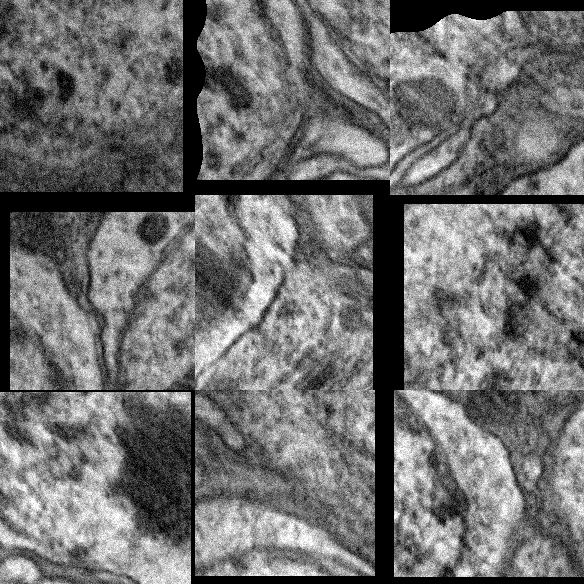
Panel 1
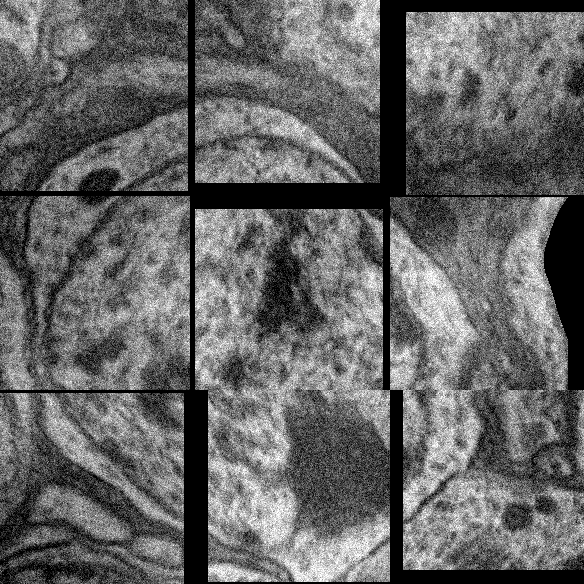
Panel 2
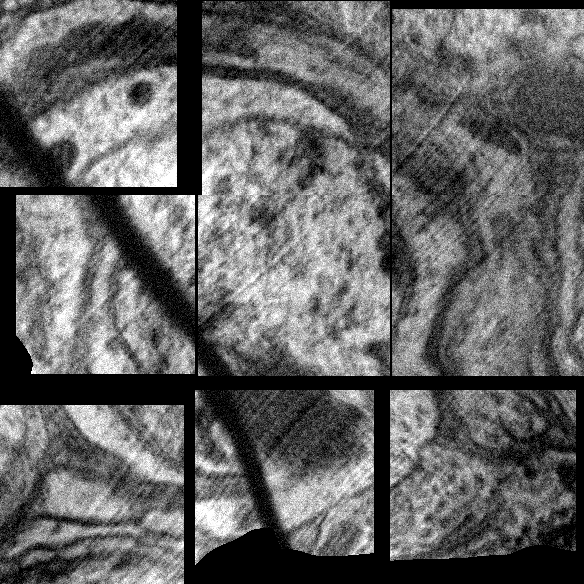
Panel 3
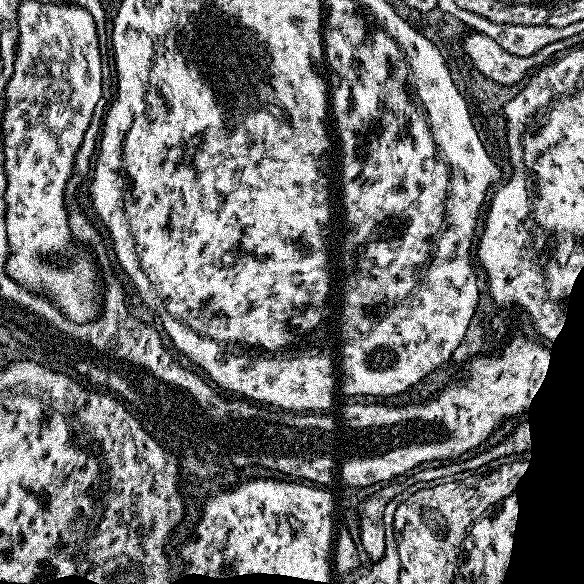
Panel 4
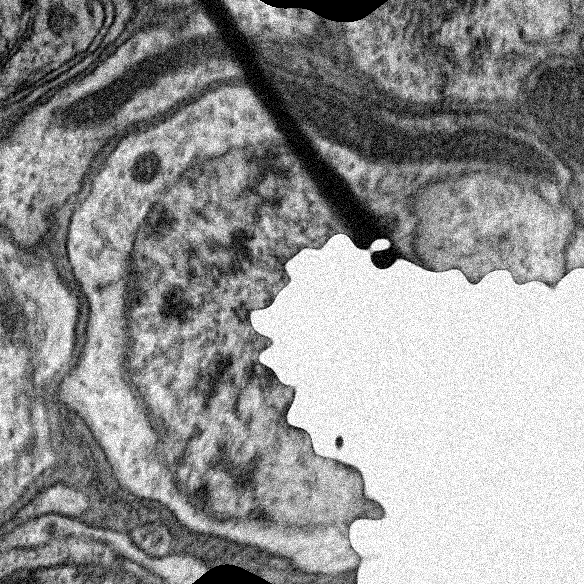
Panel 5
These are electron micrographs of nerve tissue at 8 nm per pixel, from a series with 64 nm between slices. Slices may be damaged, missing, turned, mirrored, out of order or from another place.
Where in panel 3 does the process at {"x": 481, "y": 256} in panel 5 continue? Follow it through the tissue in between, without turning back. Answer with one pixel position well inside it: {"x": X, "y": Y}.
{"x": 492, "y": 343}

